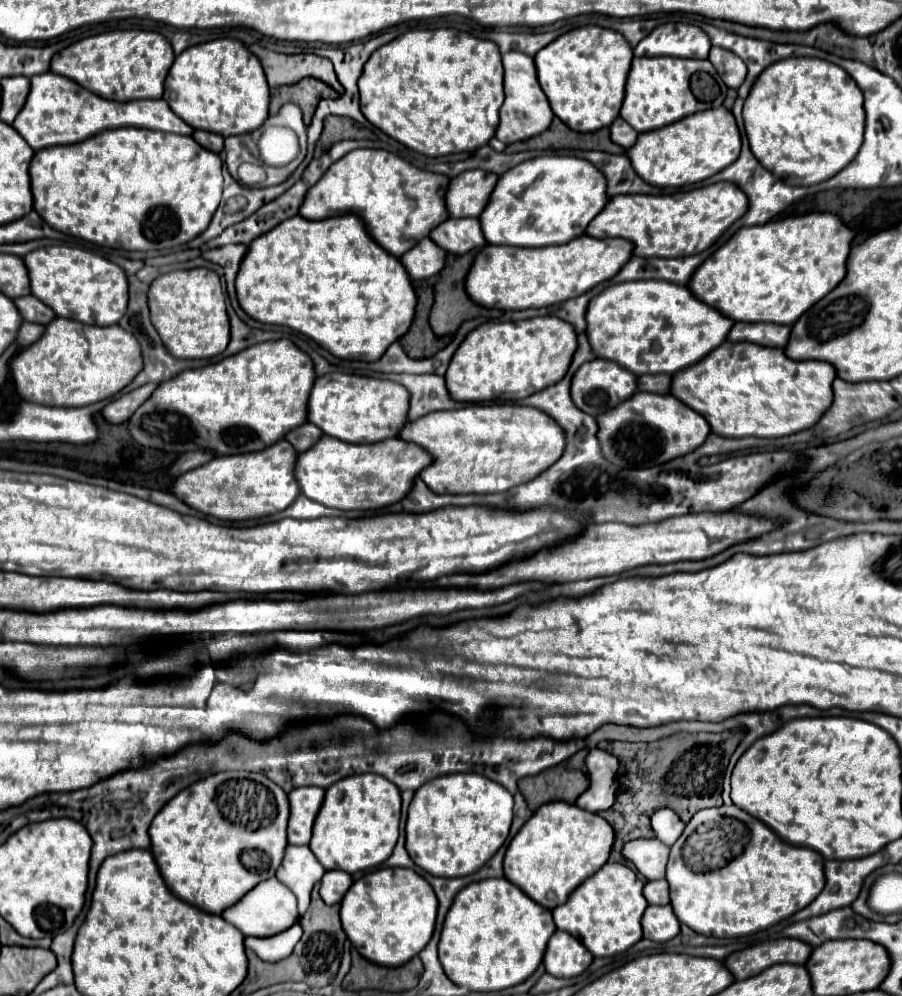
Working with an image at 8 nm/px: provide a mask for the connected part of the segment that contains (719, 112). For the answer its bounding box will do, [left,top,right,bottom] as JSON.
[626,106,740,188]

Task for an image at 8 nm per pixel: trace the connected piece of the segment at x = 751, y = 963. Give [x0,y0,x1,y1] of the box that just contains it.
[724,940,812,980]

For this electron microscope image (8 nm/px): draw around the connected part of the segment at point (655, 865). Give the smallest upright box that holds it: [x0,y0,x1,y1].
[624,840,670,880]

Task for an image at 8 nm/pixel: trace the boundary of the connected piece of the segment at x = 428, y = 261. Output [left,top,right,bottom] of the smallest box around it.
[400,238,446,280]

